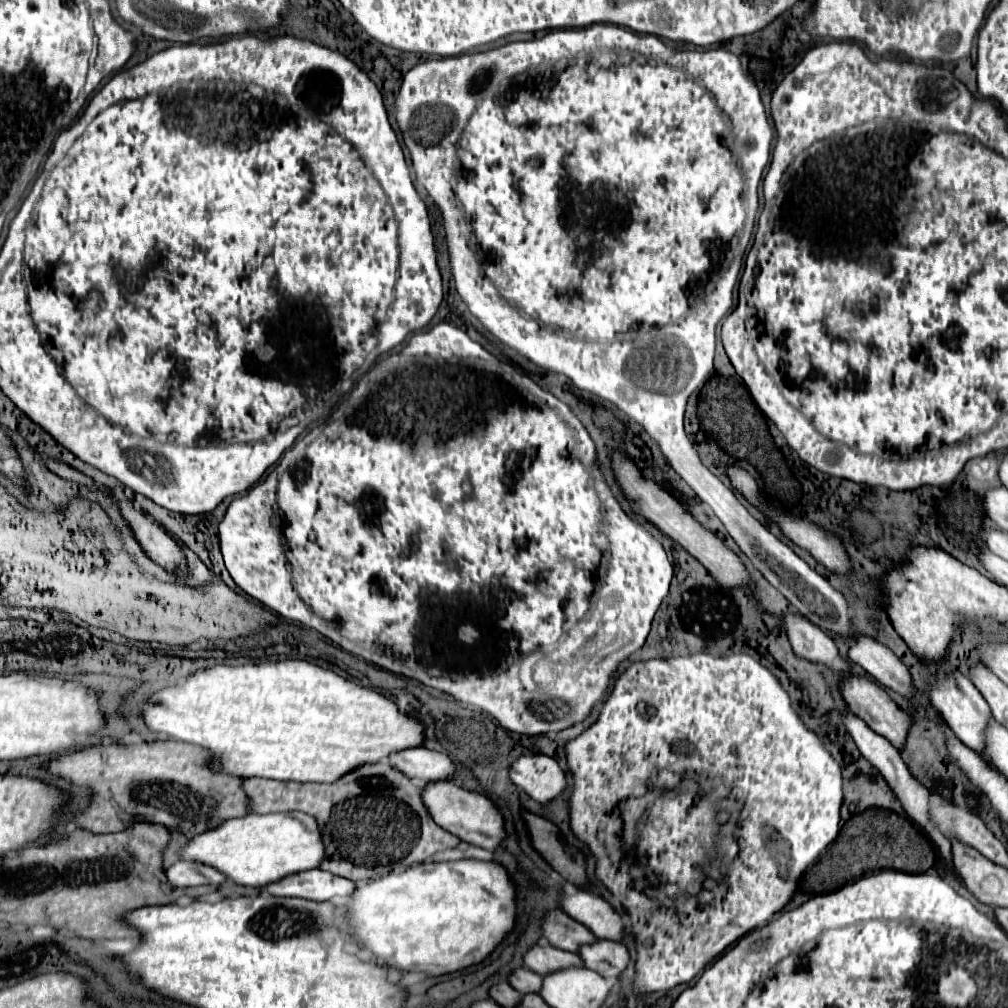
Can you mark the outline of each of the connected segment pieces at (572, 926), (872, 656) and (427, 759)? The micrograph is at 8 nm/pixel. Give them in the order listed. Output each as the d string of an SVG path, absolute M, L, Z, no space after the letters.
M561 908L547 910L541 920L541 934L549 940L551 946L567 950L567 952L577 952L581 944L591 944L597 938L593 938L591 930L567 916Z
M853 636L849 644L849 658L863 666L867 674L871 674L879 684L903 694L911 696L911 674L903 666L903 662L887 648L883 642L871 636Z
M423 746L393 752L393 756L389 756L389 764L399 772L403 772L405 776L409 776L411 780L423 780L423 782L447 780L453 778L455 774L455 766L445 754L427 750Z

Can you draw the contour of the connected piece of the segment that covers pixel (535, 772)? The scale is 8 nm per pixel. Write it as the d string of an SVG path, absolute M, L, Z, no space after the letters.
M545 754L519 756L509 770L511 782L533 800L545 804L565 788L565 774L559 764Z

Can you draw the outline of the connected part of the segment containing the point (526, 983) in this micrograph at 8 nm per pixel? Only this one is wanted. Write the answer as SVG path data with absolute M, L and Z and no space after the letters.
M517 968L515 972L509 974L507 982L519 992L519 994L529 994L529 992L539 992L541 988L541 976L533 970L527 968Z

